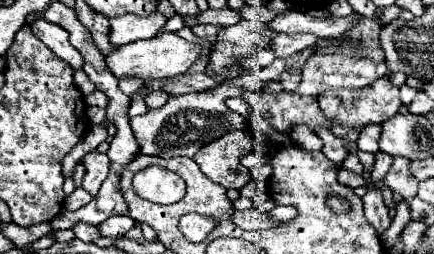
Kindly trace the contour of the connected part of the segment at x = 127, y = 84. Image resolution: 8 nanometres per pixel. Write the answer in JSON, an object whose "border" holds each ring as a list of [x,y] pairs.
{"border":[[[133,77],[133,78],[123,78],[118,80],[118,86],[120,90],[127,96],[132,97],[132,95],[137,91],[140,87],[144,85],[144,81]]]}

